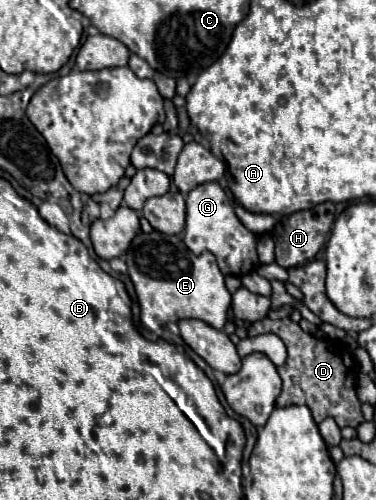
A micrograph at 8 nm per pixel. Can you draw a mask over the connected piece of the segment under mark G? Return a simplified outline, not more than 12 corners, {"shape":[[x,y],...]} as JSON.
{"shape":[[217,181],[187,195],[183,241],[223,275],[257,269],[257,235]]}

